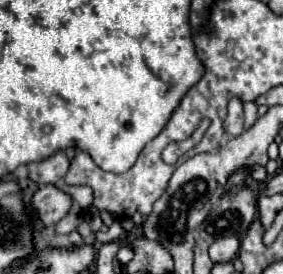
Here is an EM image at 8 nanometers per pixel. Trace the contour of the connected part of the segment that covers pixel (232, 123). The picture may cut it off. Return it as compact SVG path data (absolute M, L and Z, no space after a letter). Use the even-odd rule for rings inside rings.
M233 97L229 99L229 113L227 113L227 119L225 119L225 131L229 135L241 135L245 131L243 127L243 103Z

